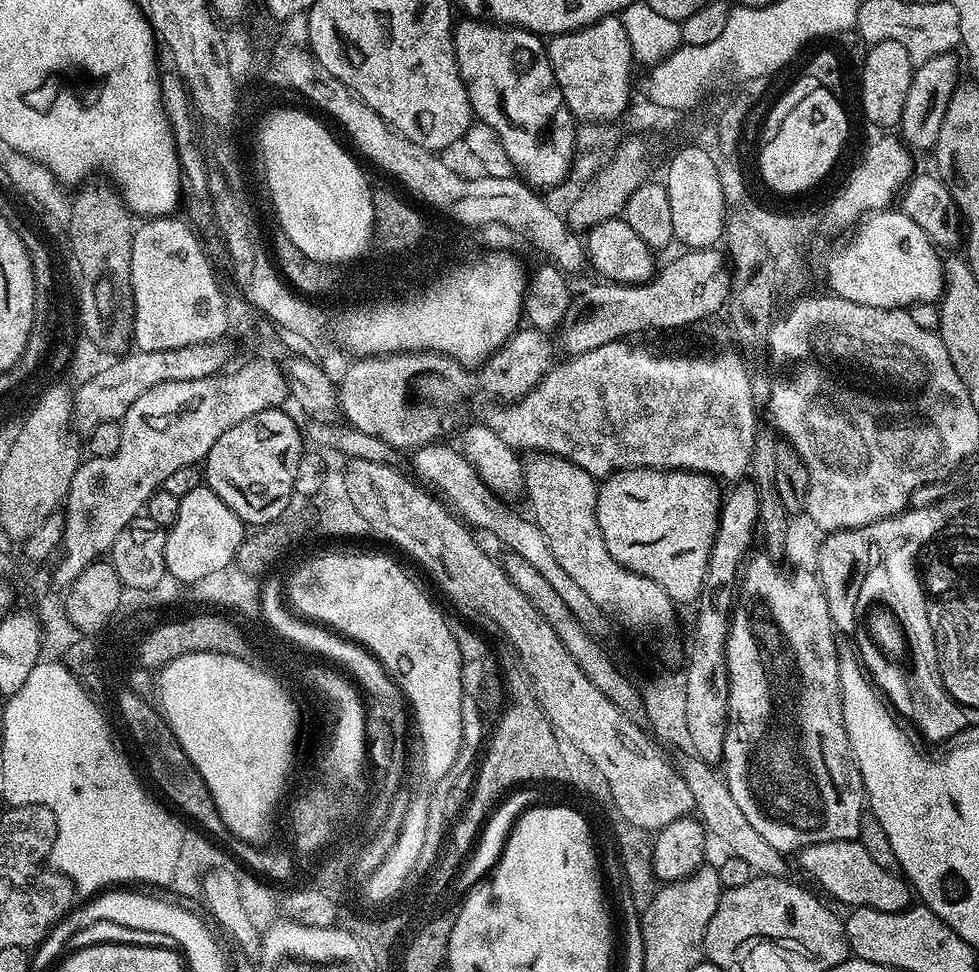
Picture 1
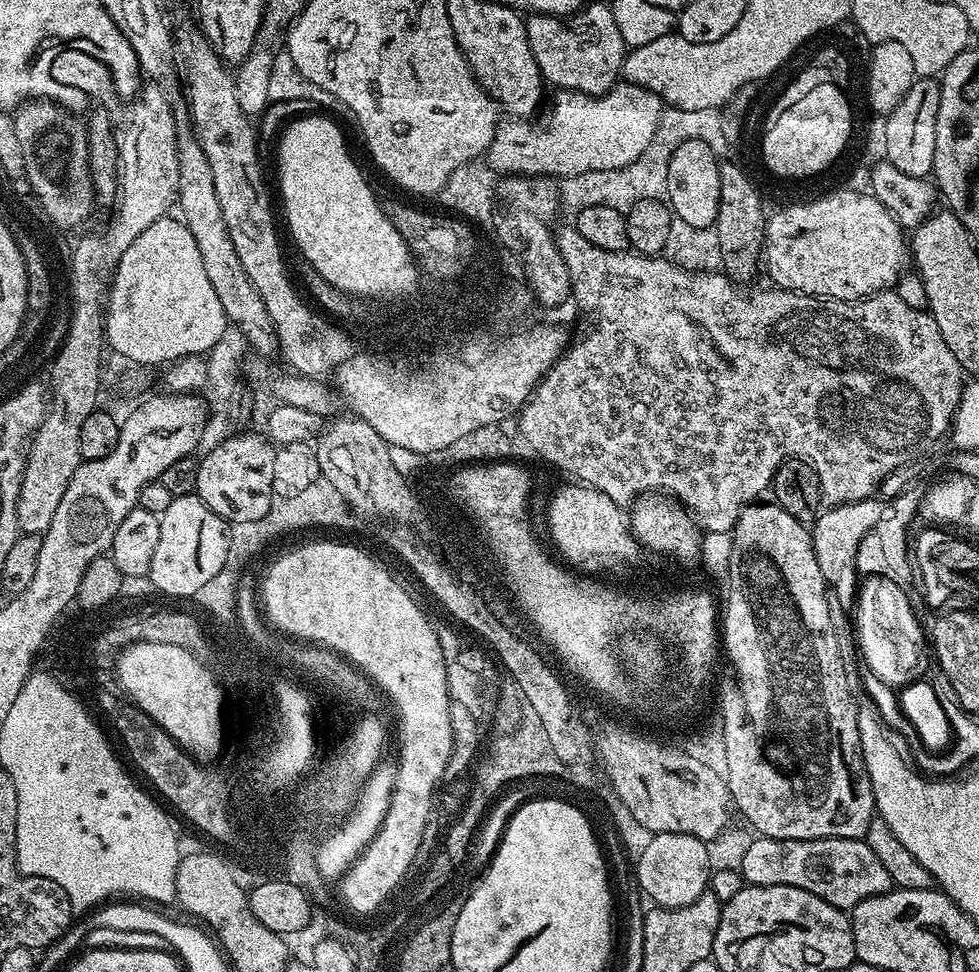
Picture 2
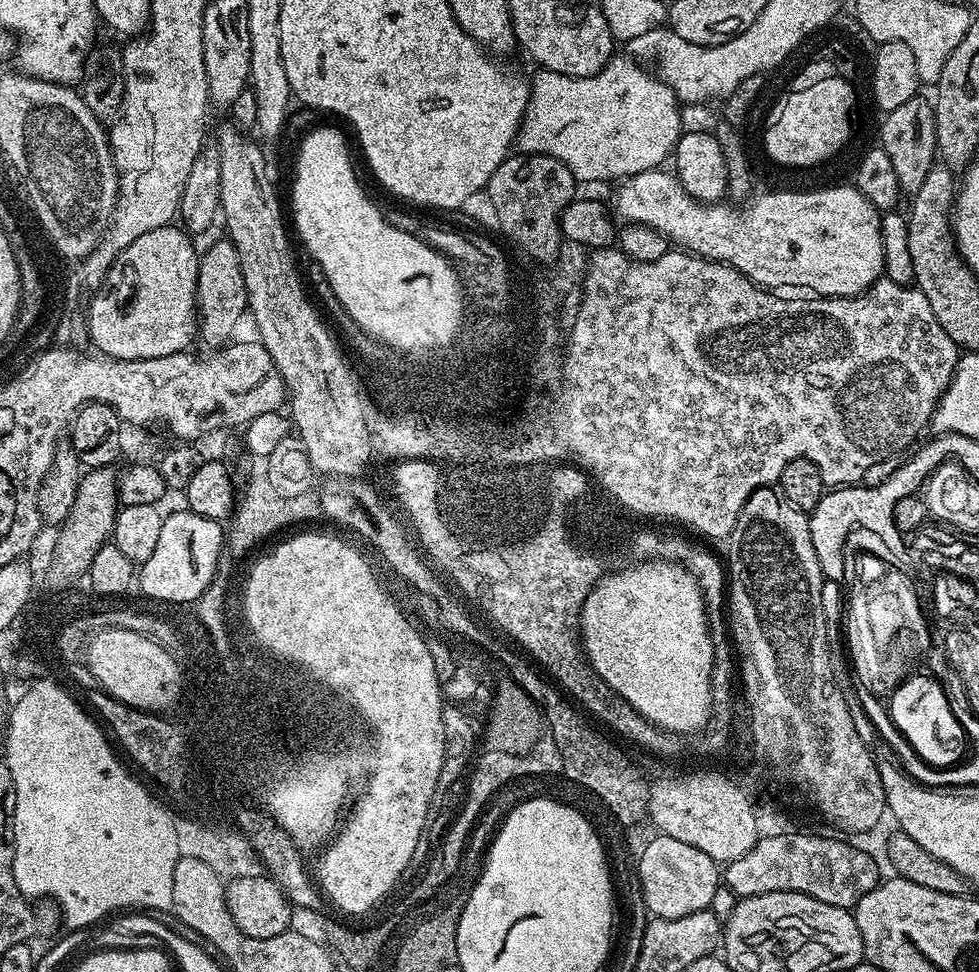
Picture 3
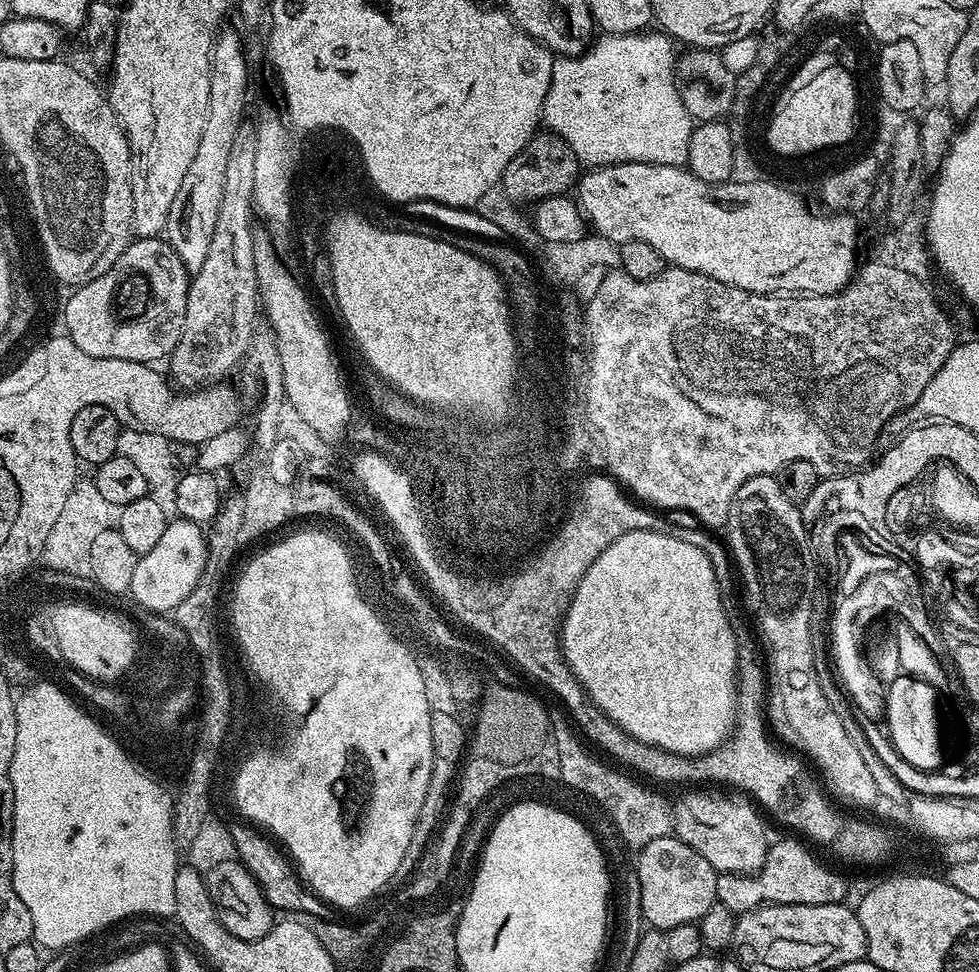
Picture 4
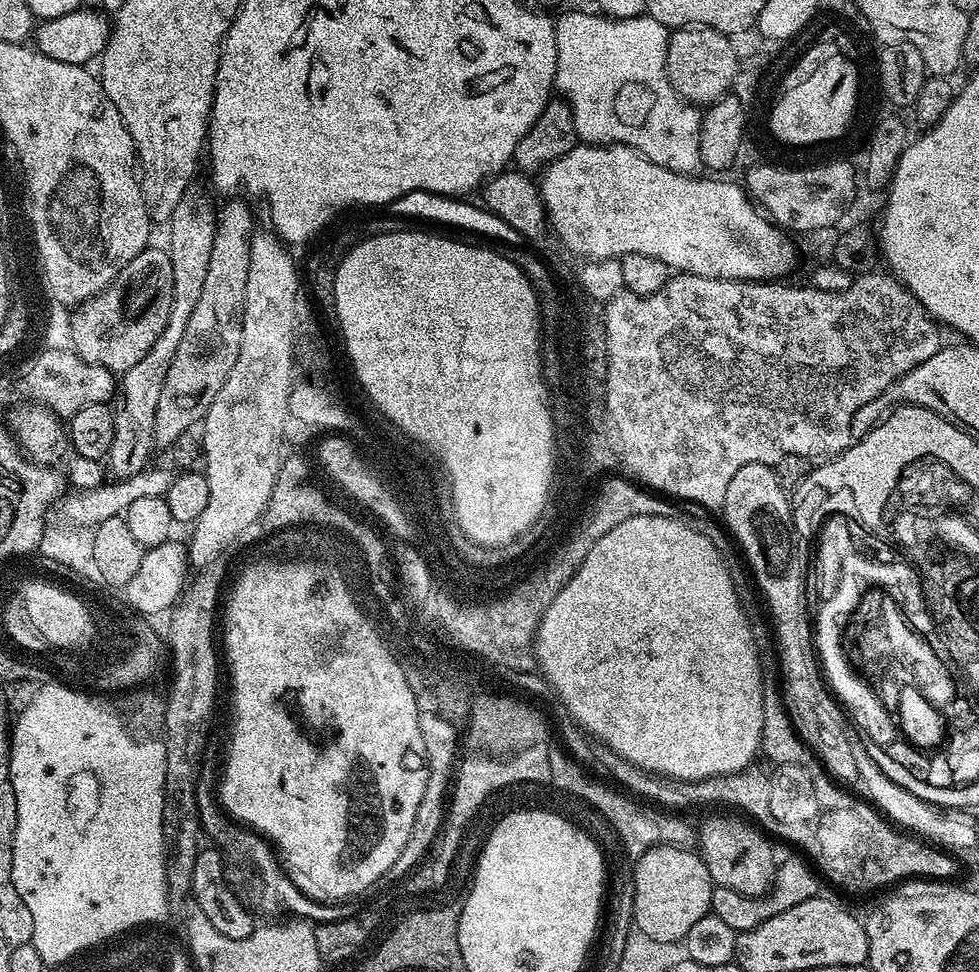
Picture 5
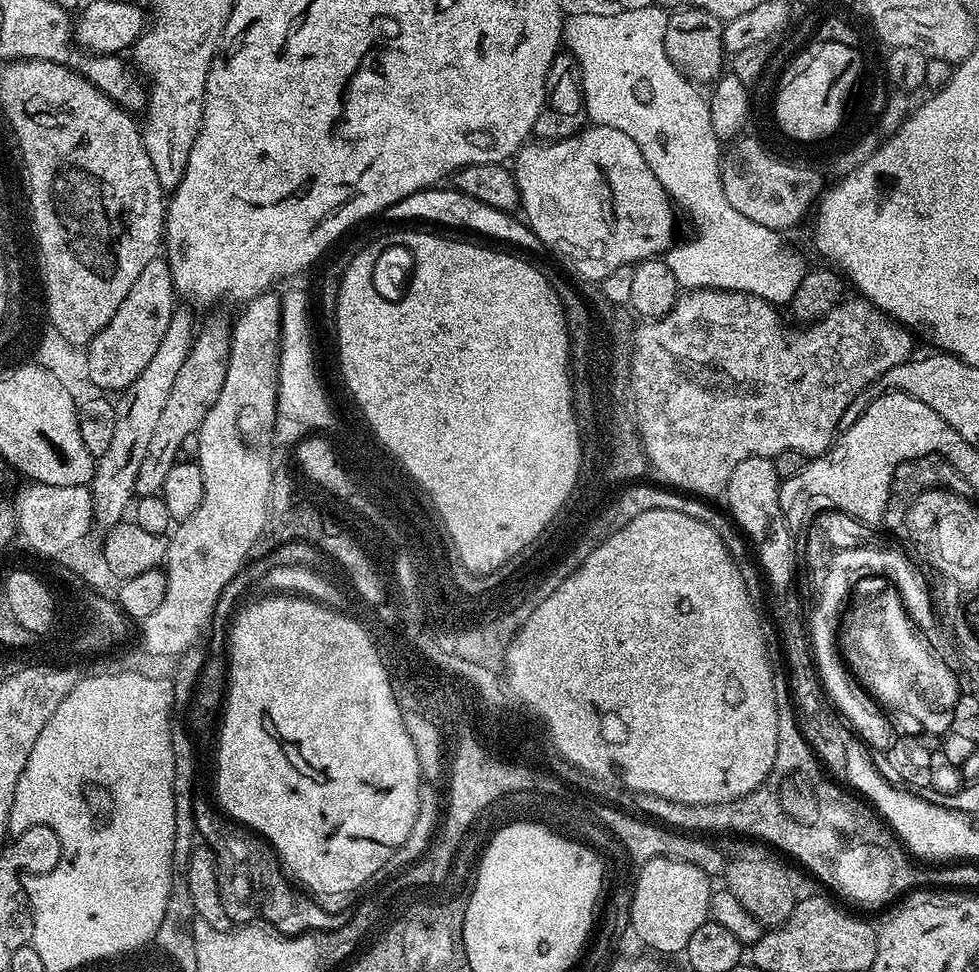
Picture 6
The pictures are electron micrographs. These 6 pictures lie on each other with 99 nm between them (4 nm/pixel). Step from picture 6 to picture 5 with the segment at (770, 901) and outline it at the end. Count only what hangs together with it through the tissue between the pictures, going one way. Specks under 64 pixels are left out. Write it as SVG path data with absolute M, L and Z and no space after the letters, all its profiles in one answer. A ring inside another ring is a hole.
M720 815L724 816L712 816L698 828L698 848L708 866L713 885L729 888L743 896L765 895L778 876L778 859L772 853L773 841L766 838L755 823L739 815Z

